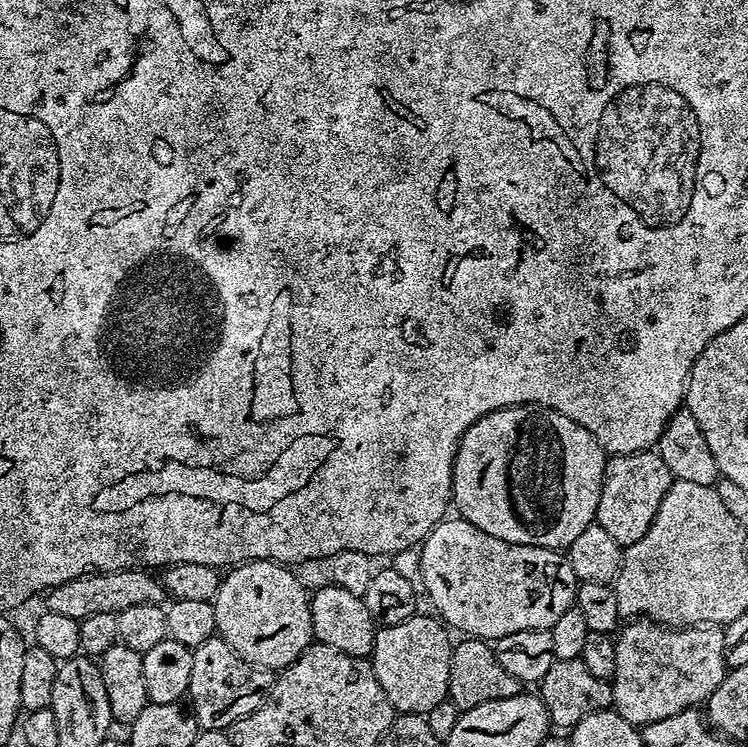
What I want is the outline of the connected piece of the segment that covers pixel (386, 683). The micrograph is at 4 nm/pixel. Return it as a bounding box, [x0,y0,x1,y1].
[370,614,454,714]

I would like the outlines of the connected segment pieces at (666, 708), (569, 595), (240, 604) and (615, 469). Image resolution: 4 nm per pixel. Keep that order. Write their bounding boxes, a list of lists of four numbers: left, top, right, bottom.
[[610,618,726,726],[419,518,578,642],[212,560,314,670],[595,451,673,546]]

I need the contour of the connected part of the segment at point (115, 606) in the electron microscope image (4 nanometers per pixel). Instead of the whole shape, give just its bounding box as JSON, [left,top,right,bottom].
[43,567,166,621]

